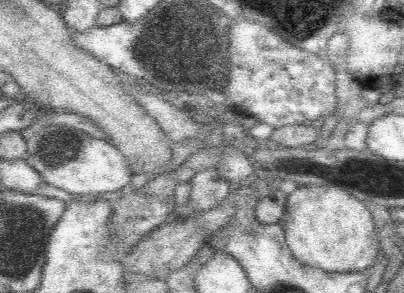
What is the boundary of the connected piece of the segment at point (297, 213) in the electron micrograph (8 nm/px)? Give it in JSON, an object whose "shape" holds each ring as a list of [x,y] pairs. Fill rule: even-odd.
{"shape":[[[304,185],[290,195],[276,189],[258,201],[256,219],[260,225],[284,225],[286,243],[294,259],[328,273],[364,273],[374,267],[382,251],[368,203],[358,201],[336,185]]]}

